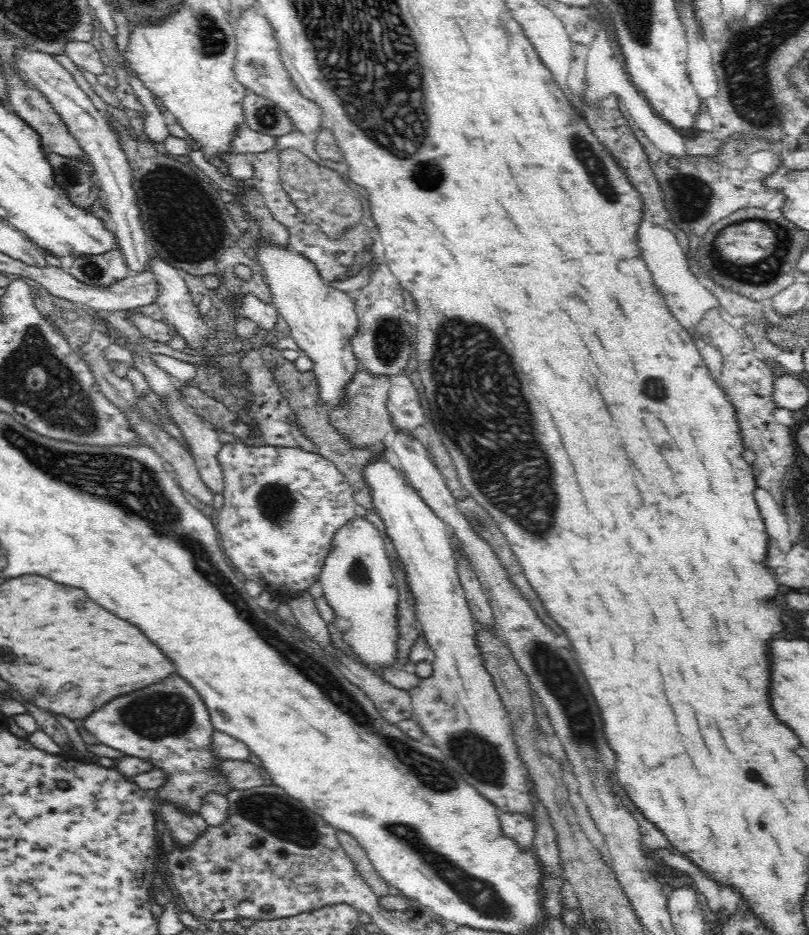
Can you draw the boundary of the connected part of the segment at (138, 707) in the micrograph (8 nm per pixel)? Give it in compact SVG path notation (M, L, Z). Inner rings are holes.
M169 674L158 682L112 697L108 702L95 707L82 718L78 718L78 721L84 730L94 734L102 744L118 748L126 755L152 759L152 766L162 767L167 774L164 792L169 796L168 800L176 803L180 809L185 806L188 813L200 812L202 798L208 792L224 794L231 788L223 782L223 778L213 768L213 764L221 758L209 751L209 732L214 728L207 721L207 712L202 705L202 700L190 684L184 682L178 674Z

